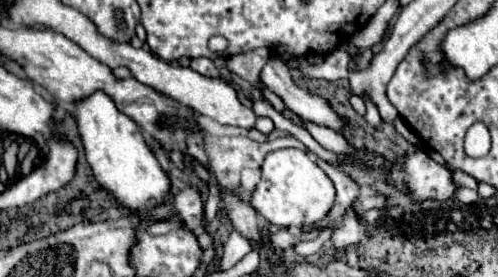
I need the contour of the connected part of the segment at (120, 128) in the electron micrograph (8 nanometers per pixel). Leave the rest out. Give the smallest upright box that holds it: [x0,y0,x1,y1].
[73,91,169,211]

